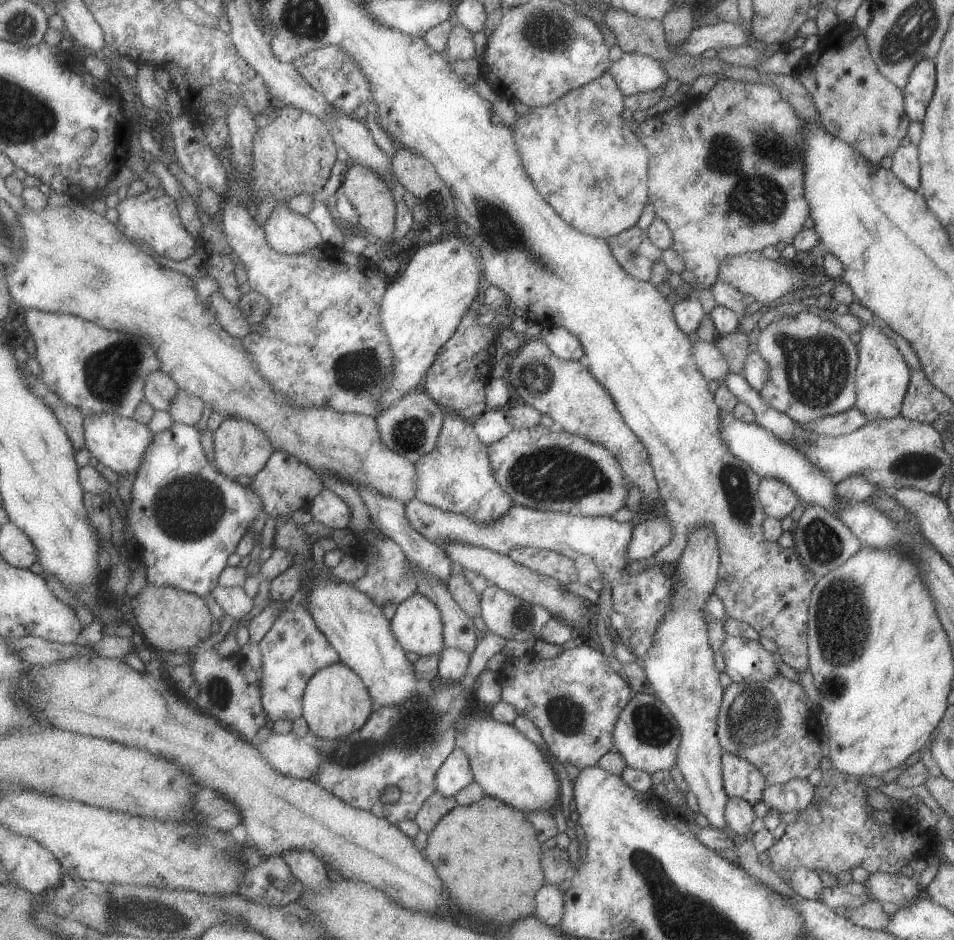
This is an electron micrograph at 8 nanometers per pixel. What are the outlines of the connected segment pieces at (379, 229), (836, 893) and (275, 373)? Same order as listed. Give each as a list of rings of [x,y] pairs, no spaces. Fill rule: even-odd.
[[[353,165],[347,171],[343,186],[345,194],[360,214],[359,229],[369,235],[371,240],[390,245],[397,224],[397,202],[391,187],[373,169],[363,165]]]
[[[851,880],[844,886],[837,884],[835,887],[825,887],[819,901],[823,901],[823,904],[829,905],[835,910],[837,907],[854,909],[873,900],[861,883]]]
[[[237,197],[223,203],[220,226],[223,229],[225,238],[227,238],[227,243],[231,246],[233,252],[238,255],[245,267],[251,289],[265,296],[271,304],[266,319],[262,321],[264,327],[258,332],[247,335],[243,339],[244,345],[251,351],[252,357],[258,362],[262,373],[276,386],[278,391],[287,395],[294,405],[299,405],[300,407],[315,405],[334,408],[339,412],[359,413],[362,415],[371,414],[371,416],[378,417],[384,411],[382,396],[390,388],[390,384],[394,379],[394,363],[396,362],[395,351],[390,348],[386,330],[382,325],[382,302],[390,287],[390,280],[380,272],[379,263],[374,263],[363,255],[346,251],[344,248],[331,244],[324,244],[298,255],[277,252],[267,240],[265,228],[257,224],[255,217],[250,213],[247,206],[243,204],[244,202]]]

